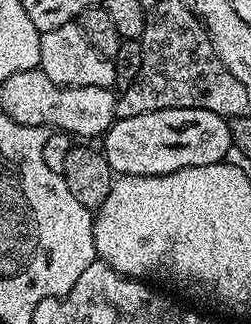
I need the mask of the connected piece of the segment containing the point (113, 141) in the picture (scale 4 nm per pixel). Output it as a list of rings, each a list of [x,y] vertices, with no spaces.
[[[162,109],[145,115],[120,117],[107,130],[101,141],[101,151],[115,175],[161,175],[181,171],[185,167],[205,167],[224,160],[231,147],[231,126],[228,118],[204,109]]]

